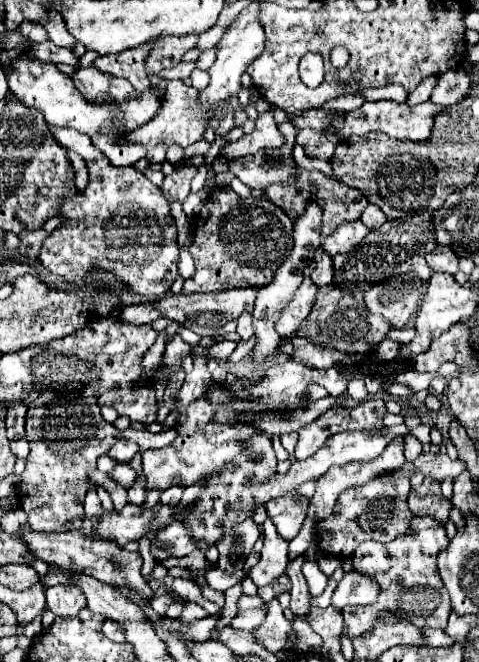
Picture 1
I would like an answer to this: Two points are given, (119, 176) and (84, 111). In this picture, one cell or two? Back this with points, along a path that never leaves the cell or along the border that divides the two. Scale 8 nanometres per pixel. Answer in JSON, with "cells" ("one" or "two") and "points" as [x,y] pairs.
{"cells":"two","points":[[49,126],[77,129],[92,140],[92,143],[108,158],[108,161],[111,161],[112,165],[116,167],[134,166]]}

